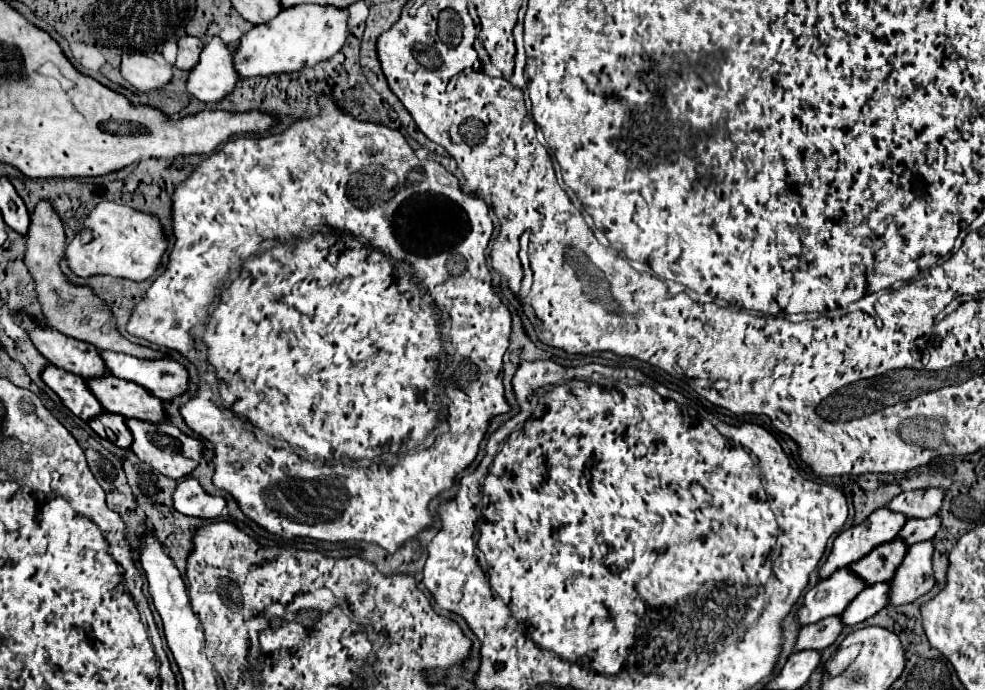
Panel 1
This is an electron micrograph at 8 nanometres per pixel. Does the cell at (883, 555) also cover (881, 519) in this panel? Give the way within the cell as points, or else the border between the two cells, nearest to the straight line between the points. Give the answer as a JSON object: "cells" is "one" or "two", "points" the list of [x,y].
{"cells":"two","points":[[850,566],[851,563],[863,559],[875,547],[883,543],[889,543],[889,541],[894,541],[898,537]]}

